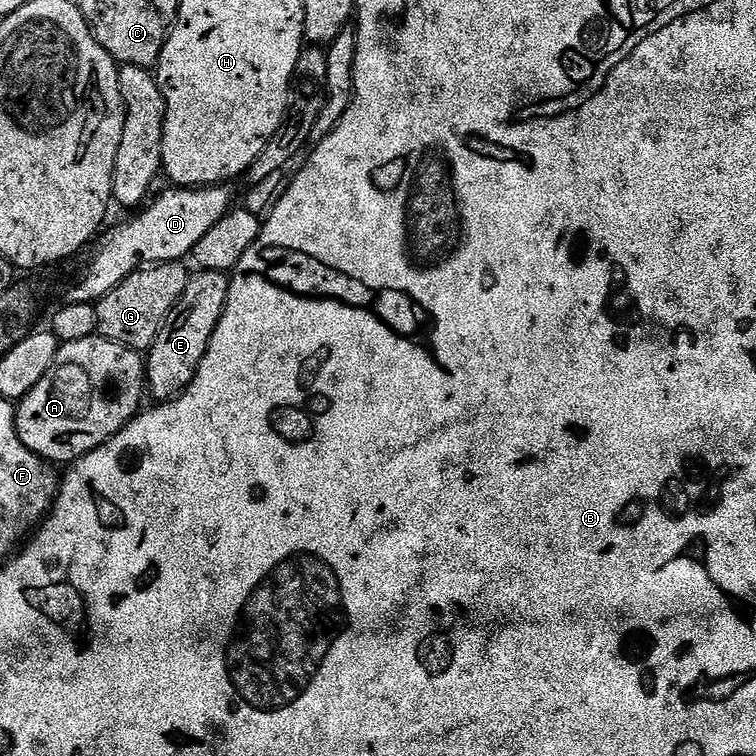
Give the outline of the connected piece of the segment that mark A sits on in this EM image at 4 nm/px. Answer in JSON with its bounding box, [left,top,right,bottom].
[15,334,146,466]

